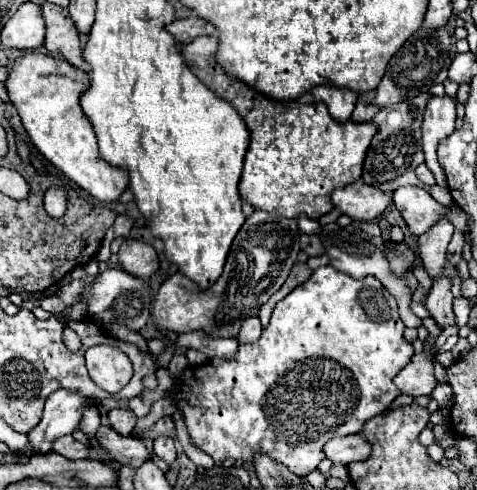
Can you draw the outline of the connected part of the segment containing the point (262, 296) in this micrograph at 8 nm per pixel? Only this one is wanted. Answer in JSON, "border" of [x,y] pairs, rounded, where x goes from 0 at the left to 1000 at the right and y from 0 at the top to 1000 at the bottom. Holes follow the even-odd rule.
{"border":[[[535,429],[493,482],[472,551],[442,588],[417,592],[413,580],[405,580],[379,555],[363,559],[333,584],[317,629],[321,665],[367,682],[421,673],[447,690],[493,690],[514,649],[539,645],[543,629],[597,576],[627,522],[627,490],[618,486],[627,486],[623,449]],[[568,502],[581,502],[581,510]]]}

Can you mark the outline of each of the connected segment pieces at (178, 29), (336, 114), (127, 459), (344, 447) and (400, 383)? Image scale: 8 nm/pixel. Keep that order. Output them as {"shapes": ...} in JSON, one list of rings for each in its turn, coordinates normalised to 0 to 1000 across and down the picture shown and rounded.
{"shapes":[[[[396,33],[388,41],[363,41],[358,49],[346,53],[346,61],[354,69],[363,69],[363,78],[375,90],[396,90],[400,82],[409,82],[413,73],[430,73],[430,69],[451,69],[451,57],[421,41],[417,33]]],[[[665,176],[652,184],[656,208],[677,208],[690,220],[690,233],[698,245],[706,249],[727,249],[736,241],[736,229],[748,212],[753,192],[744,192],[740,184],[715,184],[715,180],[698,180],[698,176]]],[[[208,873],[203,902],[254,947],[254,951],[296,951],[304,939],[317,935],[312,918],[300,910],[291,894],[262,894],[245,886],[237,873]]],[[[753,886],[723,890],[723,894],[698,894],[677,910],[677,927],[694,943],[732,947],[744,939],[765,939],[774,931],[774,910],[765,906],[765,894]]],[[[874,722],[862,739],[824,771],[824,784],[836,792],[841,804],[857,808],[887,808],[904,804],[912,792],[912,763],[908,763],[908,727]]]]}

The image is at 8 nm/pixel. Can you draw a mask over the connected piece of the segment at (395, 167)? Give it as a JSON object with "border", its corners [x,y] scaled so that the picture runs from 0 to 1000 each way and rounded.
{"border":[[[883,188],[862,204],[849,204],[845,212],[828,212],[824,220],[795,220],[790,237],[782,241],[790,257],[790,273],[778,286],[778,298],[765,318],[761,335],[761,355],[757,367],[774,380],[799,384],[803,392],[824,392],[836,380],[883,380],[874,367],[866,343],[887,331],[887,310],[883,310],[883,245],[887,245],[887,224],[895,216],[895,204],[904,204],[904,188]]]}

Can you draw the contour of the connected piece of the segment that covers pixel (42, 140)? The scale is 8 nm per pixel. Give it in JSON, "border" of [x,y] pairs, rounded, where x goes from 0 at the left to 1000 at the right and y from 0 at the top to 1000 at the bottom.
{"border":[[[57,106],[27,127],[10,180],[82,314],[199,408],[241,412],[266,384],[266,351],[220,335],[208,318],[195,253],[166,212],[182,167],[187,155],[140,122],[119,122],[86,106]]]}

